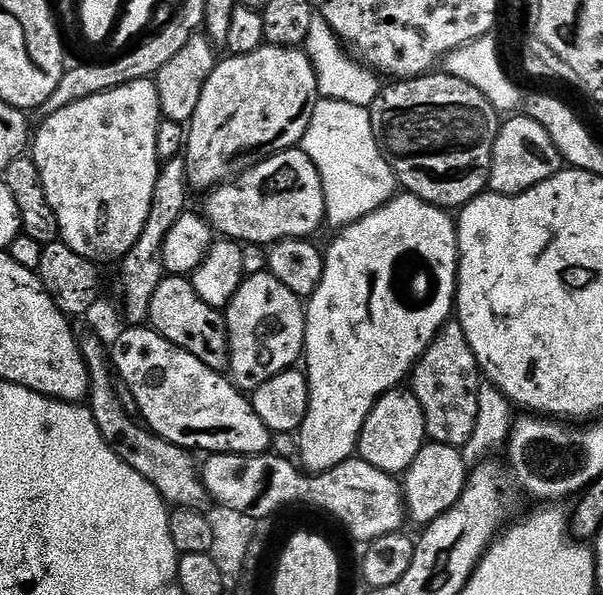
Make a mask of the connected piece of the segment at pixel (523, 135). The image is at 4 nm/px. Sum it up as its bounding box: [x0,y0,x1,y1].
[489,116,564,194]

